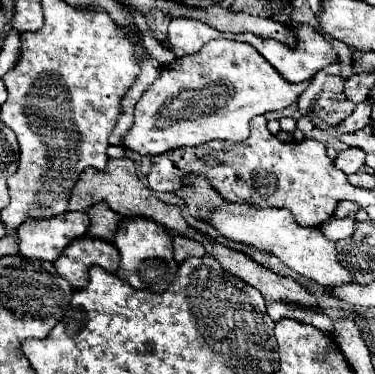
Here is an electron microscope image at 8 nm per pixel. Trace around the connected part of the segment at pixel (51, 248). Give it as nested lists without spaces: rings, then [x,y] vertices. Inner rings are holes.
[[[63,213],[47,219],[27,219],[17,229],[19,251],[29,259],[55,261],[59,253],[89,229],[85,213]]]

